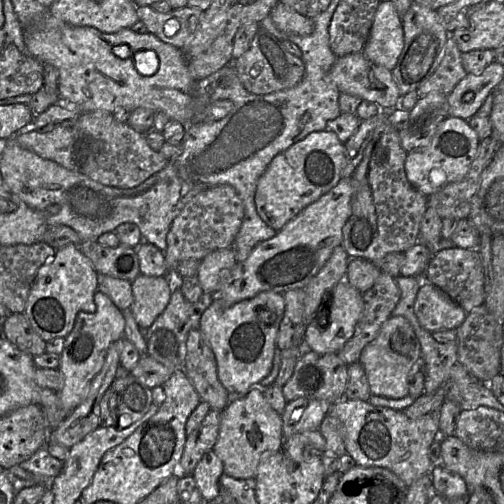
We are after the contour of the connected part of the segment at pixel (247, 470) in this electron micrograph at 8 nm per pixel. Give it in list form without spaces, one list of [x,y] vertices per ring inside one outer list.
[[[252,387],[243,396],[232,396],[222,411],[214,452],[223,463],[224,473],[235,479],[254,479],[261,462],[277,453],[283,445],[283,422],[264,397],[268,387]]]

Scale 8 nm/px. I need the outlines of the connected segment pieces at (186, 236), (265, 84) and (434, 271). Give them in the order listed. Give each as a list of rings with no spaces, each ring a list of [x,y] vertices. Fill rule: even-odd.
[[[217,185],[194,196],[173,220],[167,234],[166,264],[176,271],[183,260],[201,261],[209,253],[233,246],[244,216],[244,206],[236,190],[230,185]]]
[[[259,26],[249,49],[231,62],[244,88],[256,95],[265,95],[290,89],[302,80],[305,66],[301,58],[290,53],[284,41],[271,34],[266,28]]]
[[[445,247],[433,253],[423,274],[423,282],[433,284],[469,314],[484,304],[484,272],[478,250]]]

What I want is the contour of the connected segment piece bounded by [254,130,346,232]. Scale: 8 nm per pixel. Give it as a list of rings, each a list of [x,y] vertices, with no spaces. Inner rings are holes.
[[[328,130],[312,132],[273,158],[257,182],[255,208],[261,220],[276,232],[306,206],[317,201],[340,181],[345,144]]]

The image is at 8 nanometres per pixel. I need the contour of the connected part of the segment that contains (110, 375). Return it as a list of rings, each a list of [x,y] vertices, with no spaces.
[[[123,338],[110,346],[104,365],[92,380],[85,399],[57,428],[50,431],[47,442],[69,449],[101,426],[100,401],[115,380],[122,346]]]

